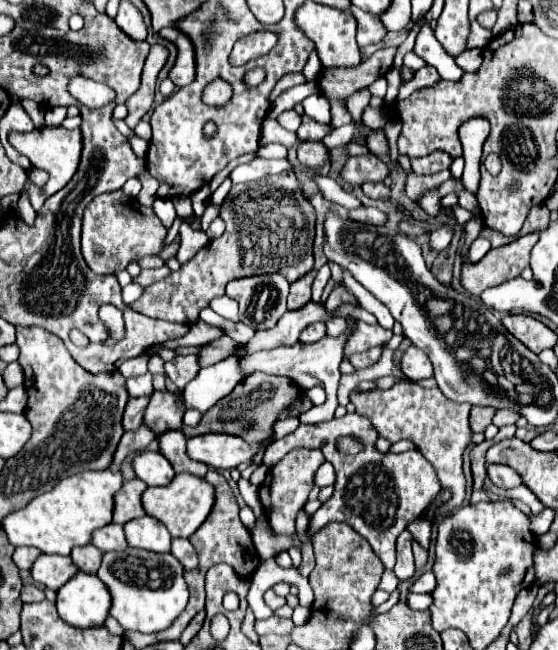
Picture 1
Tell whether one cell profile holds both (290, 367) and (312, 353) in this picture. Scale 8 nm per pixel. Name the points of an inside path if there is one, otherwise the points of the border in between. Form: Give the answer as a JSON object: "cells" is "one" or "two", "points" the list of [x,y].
{"cells":"one","points":[[299,356]]}

